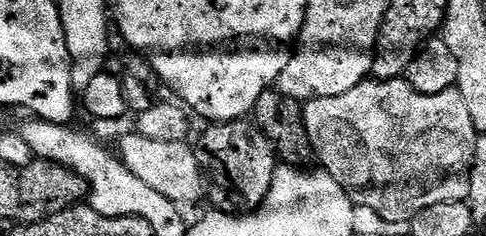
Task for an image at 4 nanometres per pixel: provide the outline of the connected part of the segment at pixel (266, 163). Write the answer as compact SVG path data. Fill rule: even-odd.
M249 118L234 119L231 123L215 123L207 126L202 135L202 147L214 163L226 170L228 178L234 182L234 191L218 191L214 199L219 208L231 213L256 211L268 197L276 166L274 147L270 138Z

